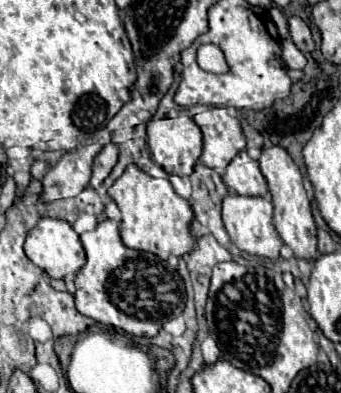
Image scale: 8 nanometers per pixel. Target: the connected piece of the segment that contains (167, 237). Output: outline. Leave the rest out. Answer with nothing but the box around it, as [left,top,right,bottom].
[109,164,195,260]

